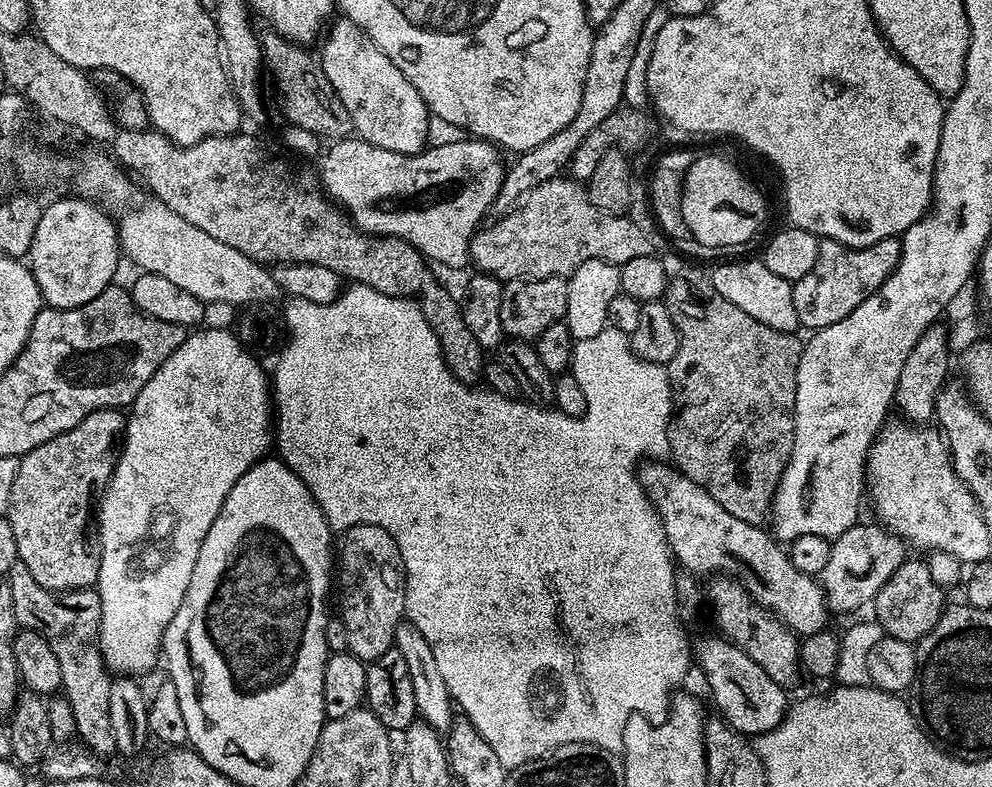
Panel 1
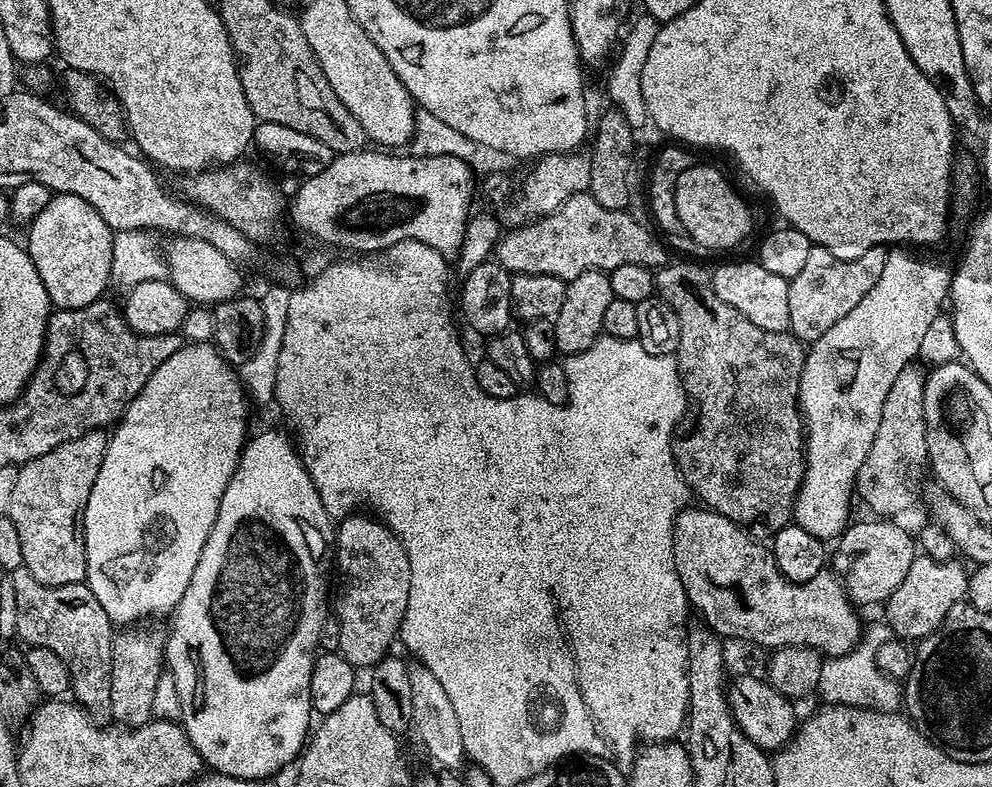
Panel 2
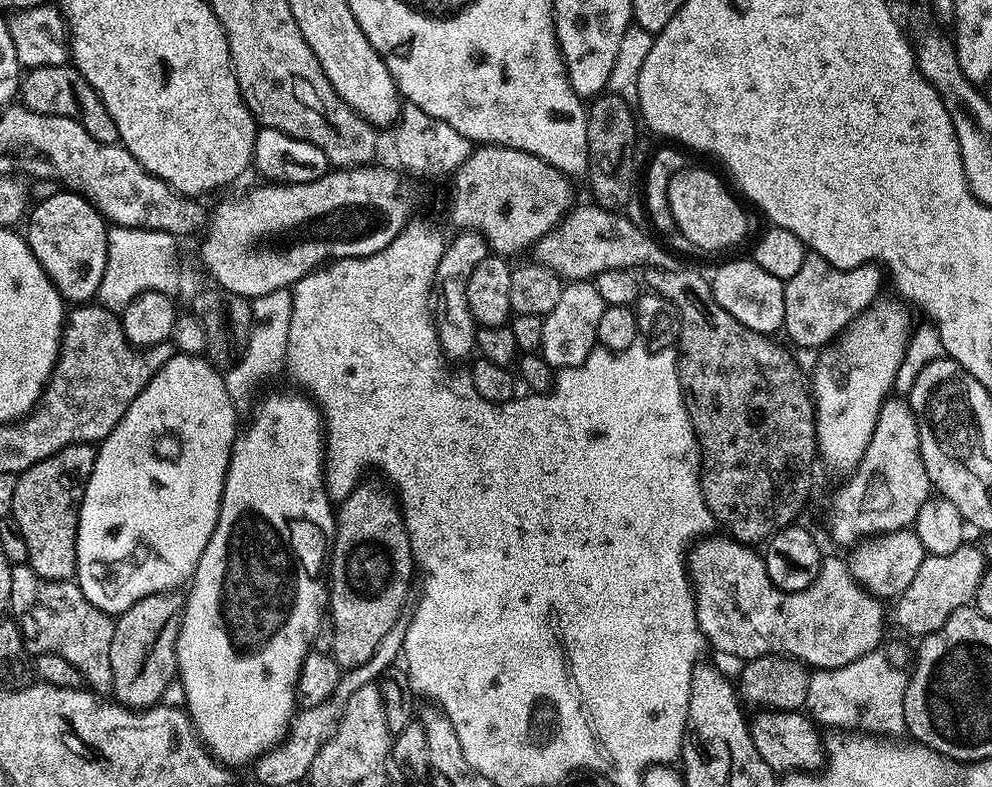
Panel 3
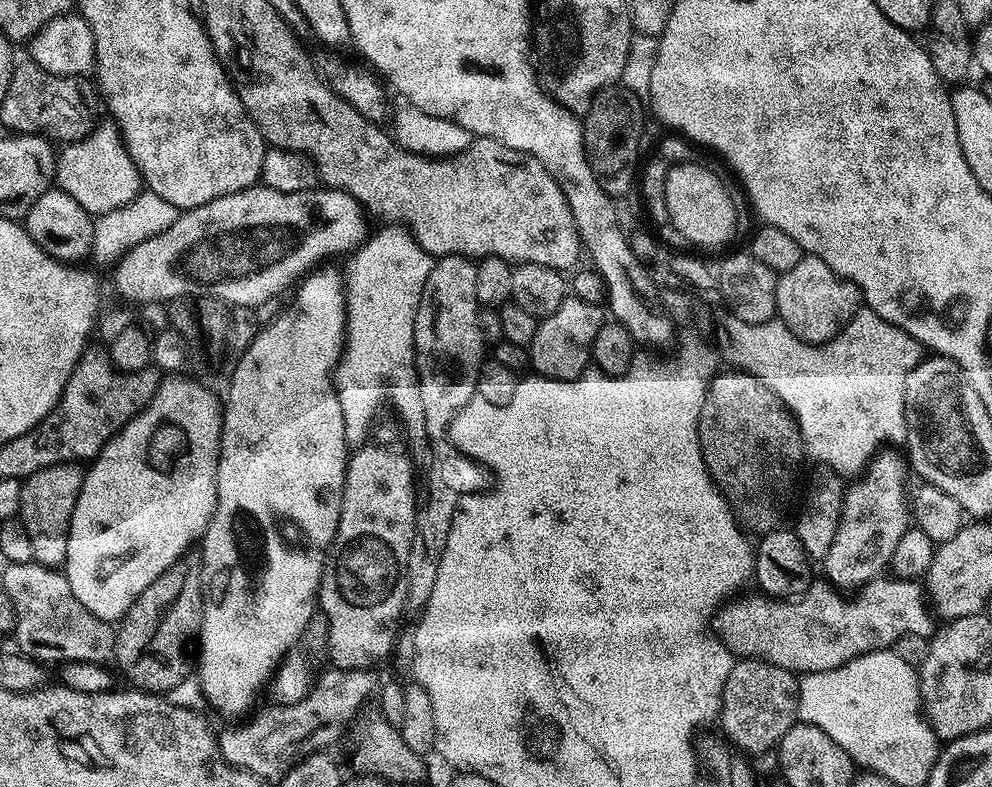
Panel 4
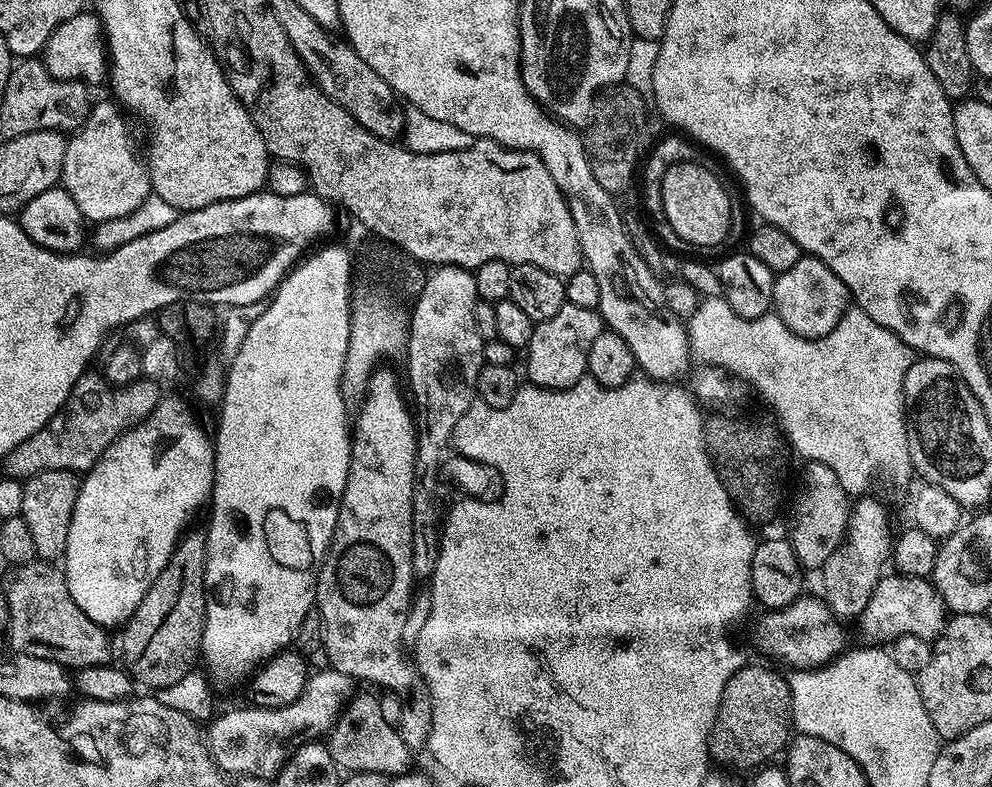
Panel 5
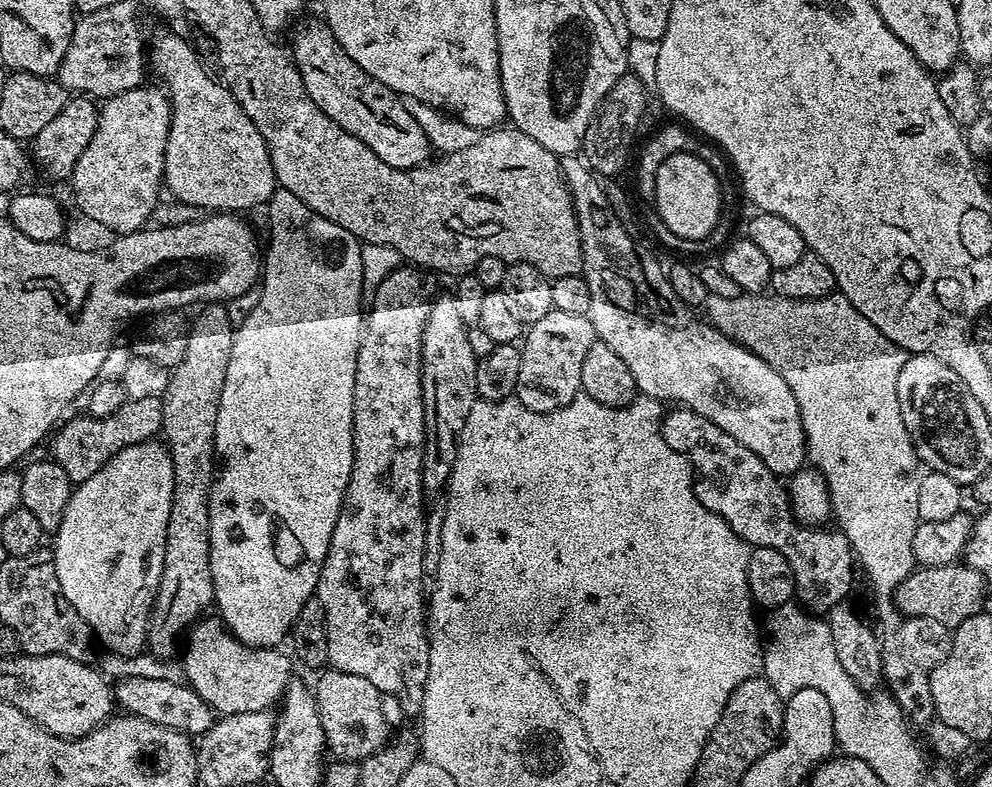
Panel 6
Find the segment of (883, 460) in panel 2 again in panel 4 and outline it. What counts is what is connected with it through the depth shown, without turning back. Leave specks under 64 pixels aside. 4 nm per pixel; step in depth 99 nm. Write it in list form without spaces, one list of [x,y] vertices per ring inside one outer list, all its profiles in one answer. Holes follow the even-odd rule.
[[[877,451],[876,455],[868,461],[868,467],[864,469],[859,478],[853,479],[852,484],[843,493],[840,521],[837,524],[837,532],[830,543],[829,552],[824,555],[822,565],[824,572],[833,585],[846,588],[859,586],[875,580],[881,575],[883,568],[887,569],[892,562],[892,555],[898,546],[898,542],[910,527],[910,488],[908,492],[908,472],[910,476],[910,464],[903,455],[896,452]]]

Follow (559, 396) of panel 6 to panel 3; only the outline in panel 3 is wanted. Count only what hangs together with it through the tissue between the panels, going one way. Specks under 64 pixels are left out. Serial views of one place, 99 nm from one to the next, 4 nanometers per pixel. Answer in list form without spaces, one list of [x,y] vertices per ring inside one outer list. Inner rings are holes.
[[[573,280],[564,284],[562,295],[554,305],[554,310],[543,317],[542,342],[539,355],[553,370],[573,368],[590,355],[597,347],[598,321],[602,319],[602,310],[606,307],[602,294],[598,294],[595,283],[587,280]]]

